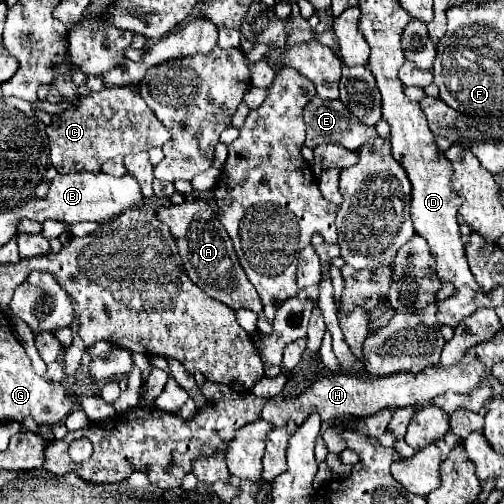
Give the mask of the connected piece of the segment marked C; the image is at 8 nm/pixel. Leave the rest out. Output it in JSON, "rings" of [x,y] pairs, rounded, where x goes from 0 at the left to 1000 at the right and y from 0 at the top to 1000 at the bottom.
{"rings":[[[210,169],[190,185],[155,192],[155,208],[103,232],[103,248],[95,248],[91,264],[99,280],[99,319],[123,347],[143,339],[194,343],[206,319],[226,308],[294,300],[321,292],[337,276],[337,260],[274,192],[274,169],[266,169],[266,177],[258,177],[258,169],[242,177],[218,177]]]}

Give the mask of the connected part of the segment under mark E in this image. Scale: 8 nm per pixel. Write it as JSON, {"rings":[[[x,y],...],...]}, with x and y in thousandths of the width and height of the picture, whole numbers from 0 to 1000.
{"rings":[[[631,188],[603,216],[607,288],[627,292],[635,284],[671,284],[706,300],[714,288],[746,272],[742,252],[718,248],[679,200],[647,200]]]}

